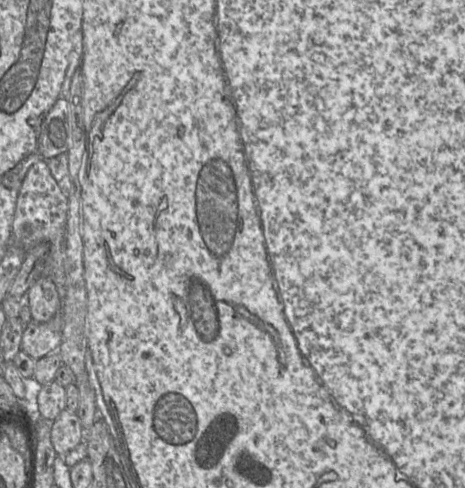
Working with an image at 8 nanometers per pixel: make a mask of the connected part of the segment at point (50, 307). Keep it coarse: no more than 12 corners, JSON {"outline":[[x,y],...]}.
{"outline":[[39,277],[25,294],[32,319],[47,322],[61,308],[56,285]]}

